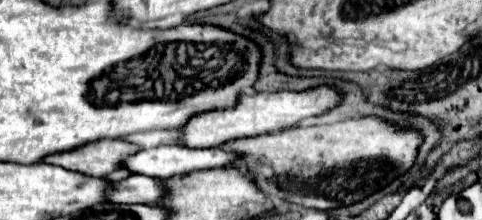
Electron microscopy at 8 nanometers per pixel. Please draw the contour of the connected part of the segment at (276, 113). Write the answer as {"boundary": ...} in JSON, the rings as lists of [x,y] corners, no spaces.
{"boundary":[[[320,86],[306,92],[256,92],[256,94],[240,94],[232,108],[224,110],[208,110],[188,118],[188,122],[180,128],[180,142],[186,148],[214,148],[224,146],[228,140],[250,138],[260,134],[278,132],[298,124],[304,118],[324,114],[340,102],[340,94],[334,88]]]}

